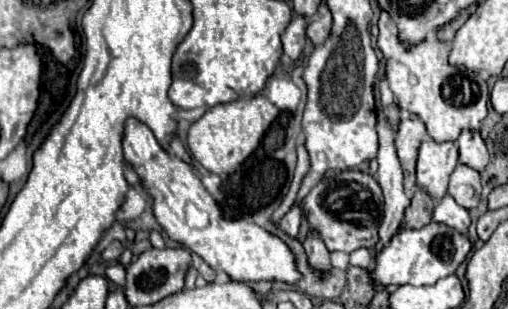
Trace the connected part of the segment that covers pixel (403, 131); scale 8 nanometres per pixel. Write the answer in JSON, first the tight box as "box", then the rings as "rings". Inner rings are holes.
{"box":[396,118,426,196],"rings":[[[406,118],[400,122],[396,134],[396,150],[404,170],[404,190],[408,196],[416,192],[416,156],[422,140],[426,138],[426,126],[418,118]]]}

